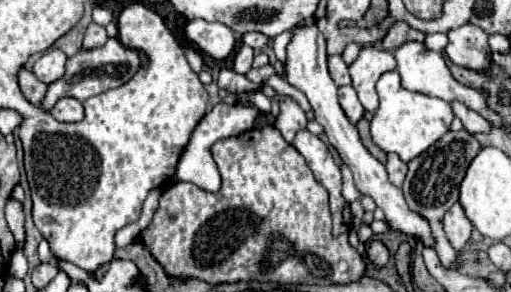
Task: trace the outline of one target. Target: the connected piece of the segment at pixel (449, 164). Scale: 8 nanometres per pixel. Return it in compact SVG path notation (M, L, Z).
M467 130L447 132L431 148L427 148L423 154L419 154L417 158L413 158L407 164L409 170L407 170L405 182L401 186L403 196L405 196L407 204L409 204L409 208L429 222L431 234L433 234L433 240L435 240L435 252L439 256L439 260L441 260L441 266L445 266L449 270L457 270L459 268L459 254L451 248L451 244L449 244L449 240L447 240L447 236L443 232L441 218L457 202L457 198L459 198L459 184L461 184L461 180L465 176L467 166L471 164L471 160L479 152L479 148L481 148L479 142Z

